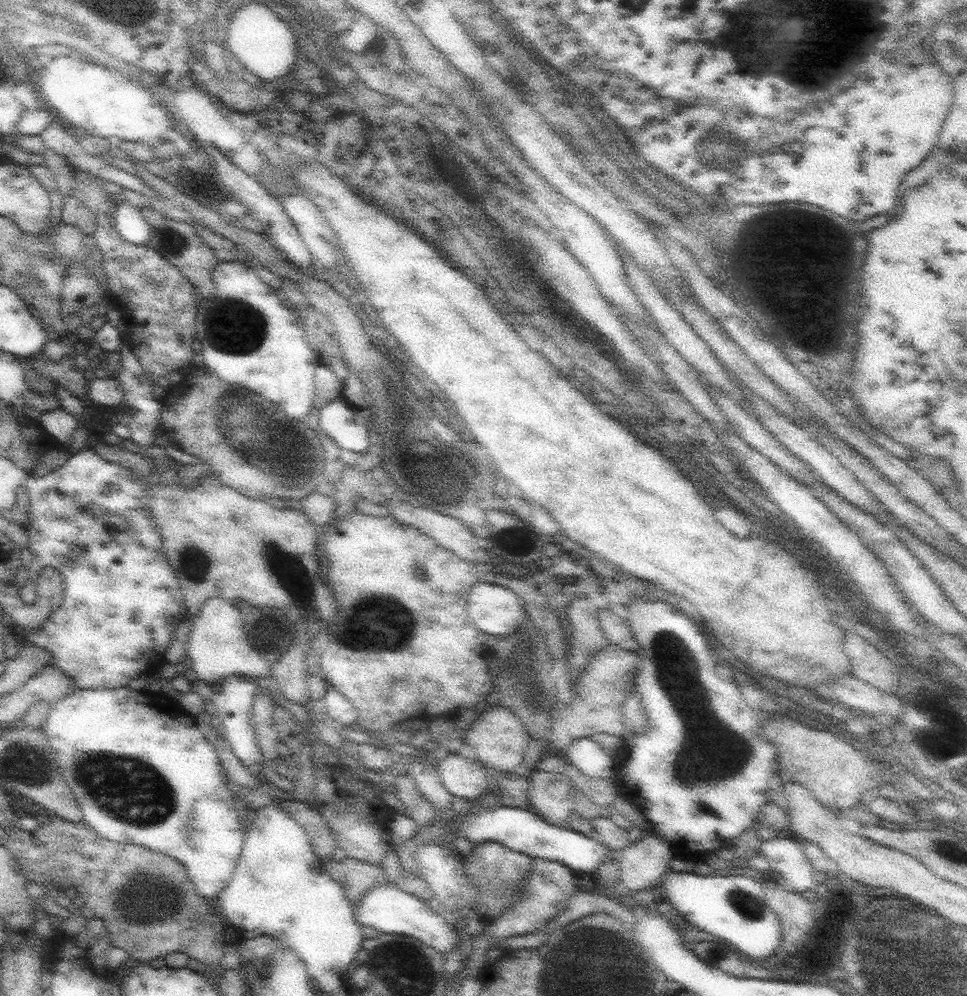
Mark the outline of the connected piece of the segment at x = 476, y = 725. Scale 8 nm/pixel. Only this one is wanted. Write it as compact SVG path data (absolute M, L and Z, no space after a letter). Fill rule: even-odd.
M491 706L483 714L479 712L479 718L465 732L463 740L463 746L469 746L475 752L475 760L479 760L483 766L495 768L499 772L515 772L515 768L523 764L523 756L529 744L529 732L509 708Z

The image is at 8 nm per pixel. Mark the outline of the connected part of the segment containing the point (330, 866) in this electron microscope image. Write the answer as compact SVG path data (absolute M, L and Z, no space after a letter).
M333 856L333 858L327 858L327 862L323 862L323 868L329 872L329 876L335 882L341 884L341 888L345 888L353 912L357 908L357 902L371 888L377 888L377 884L391 884L387 880L387 874L379 870L377 864L365 864L361 860Z

